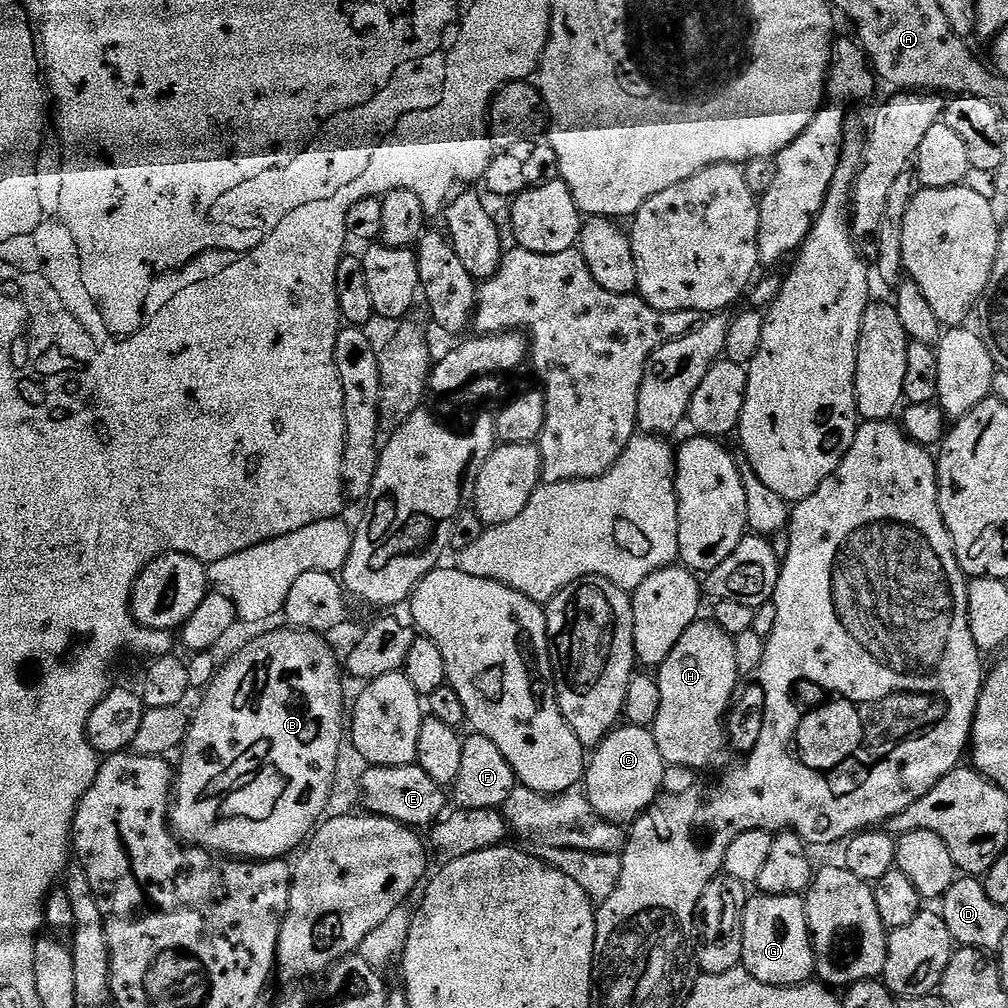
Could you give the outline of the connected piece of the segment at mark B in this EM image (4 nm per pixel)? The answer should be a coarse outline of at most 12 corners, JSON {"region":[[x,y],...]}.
{"region":[[264,632],[190,716],[170,827],[249,860],[325,819],[346,744],[323,635]]}

